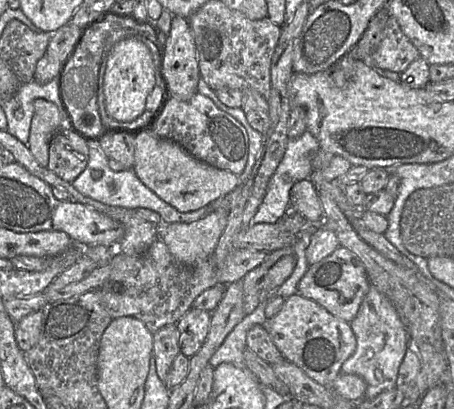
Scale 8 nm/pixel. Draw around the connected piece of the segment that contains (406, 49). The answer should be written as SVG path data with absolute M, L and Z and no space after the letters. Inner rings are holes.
M390 17L385 25L384 36L373 54L374 69L401 74L420 57L418 49L403 33L397 20Z

